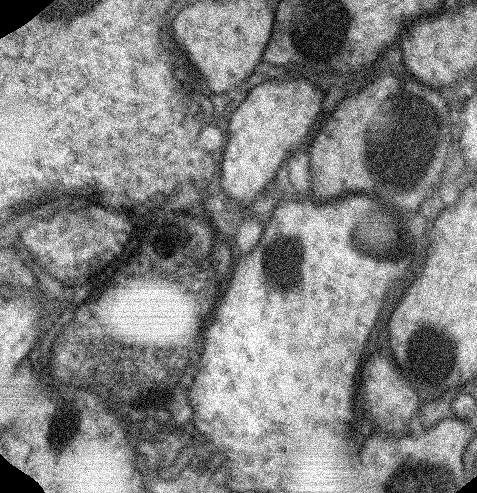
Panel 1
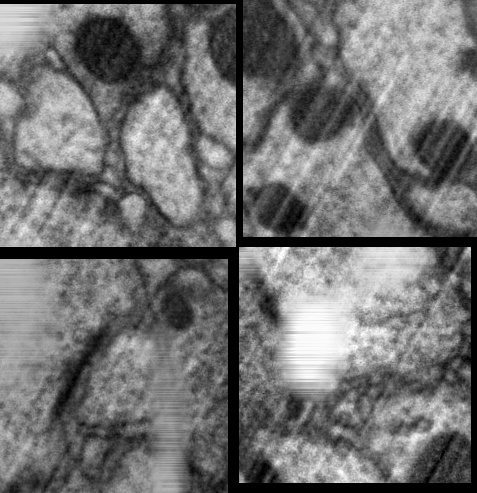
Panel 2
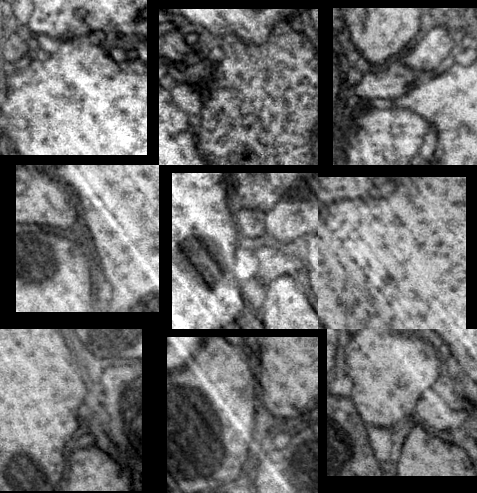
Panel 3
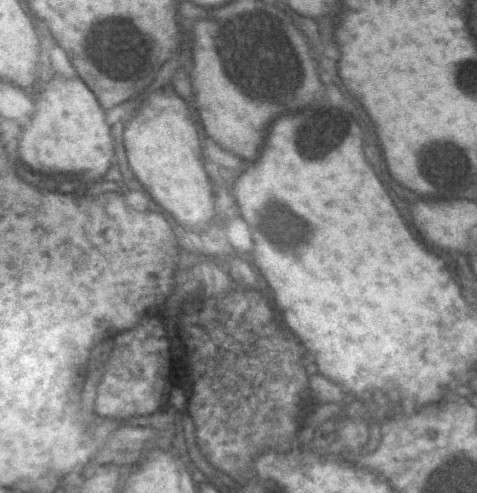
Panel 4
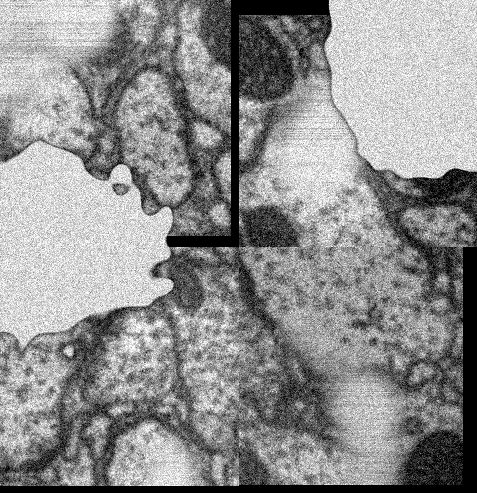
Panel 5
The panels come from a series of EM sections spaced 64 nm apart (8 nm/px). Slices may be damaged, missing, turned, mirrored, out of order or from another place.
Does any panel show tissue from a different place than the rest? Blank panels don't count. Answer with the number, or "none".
none

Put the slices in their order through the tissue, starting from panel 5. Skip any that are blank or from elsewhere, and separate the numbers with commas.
5, 2, 1, 4, 3

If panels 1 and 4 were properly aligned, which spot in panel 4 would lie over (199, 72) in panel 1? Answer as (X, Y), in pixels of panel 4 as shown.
(77, 170)

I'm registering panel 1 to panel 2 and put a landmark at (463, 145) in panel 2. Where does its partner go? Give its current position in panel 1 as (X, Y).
(446, 364)

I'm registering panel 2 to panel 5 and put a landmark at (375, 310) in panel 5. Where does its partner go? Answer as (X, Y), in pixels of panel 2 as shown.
(383, 308)

